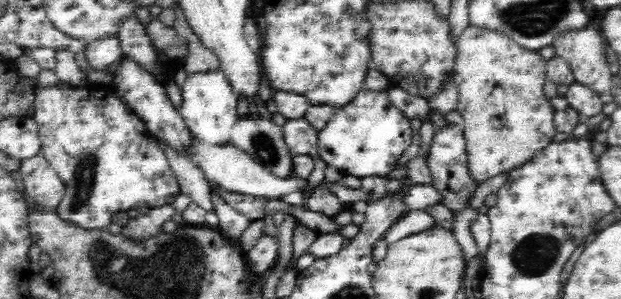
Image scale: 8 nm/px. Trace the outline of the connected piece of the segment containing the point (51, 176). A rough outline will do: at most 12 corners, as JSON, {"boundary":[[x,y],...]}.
{"boundary":[[41,152],[17,171],[26,196],[55,209],[65,184]]}

